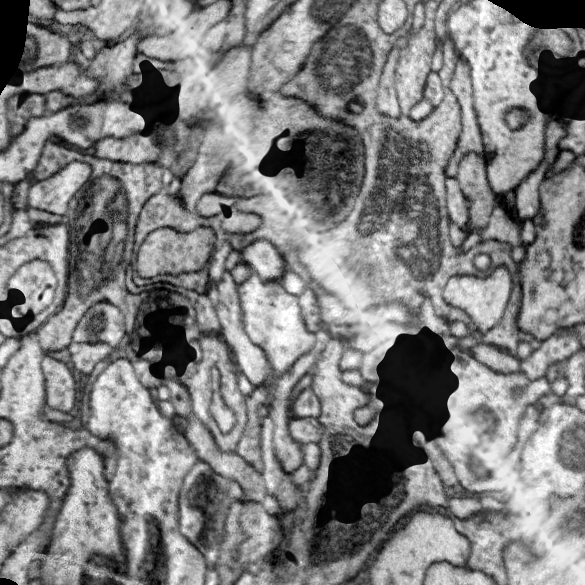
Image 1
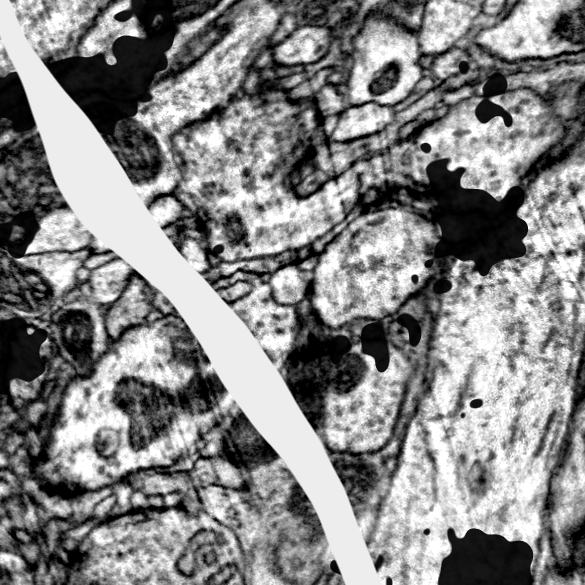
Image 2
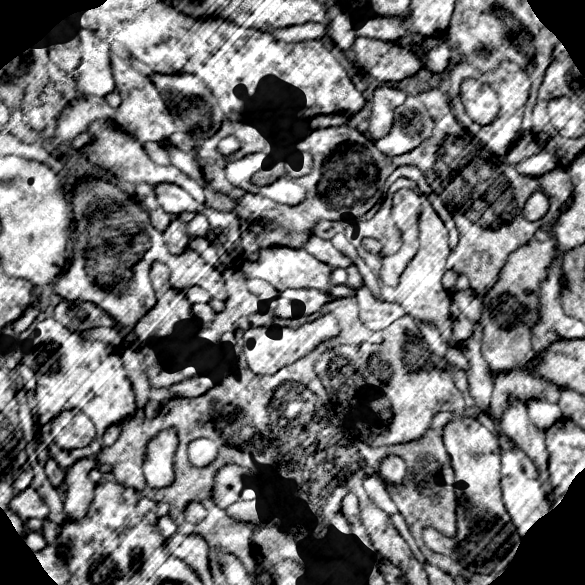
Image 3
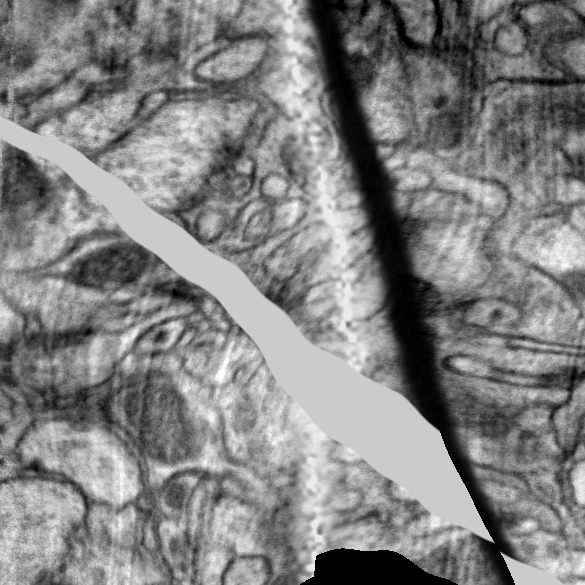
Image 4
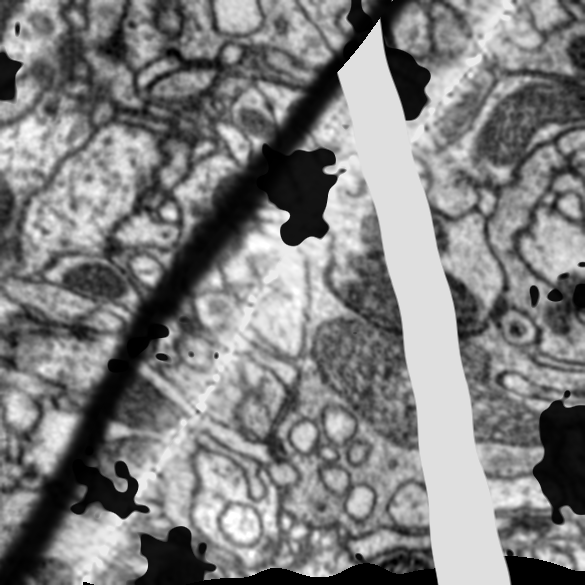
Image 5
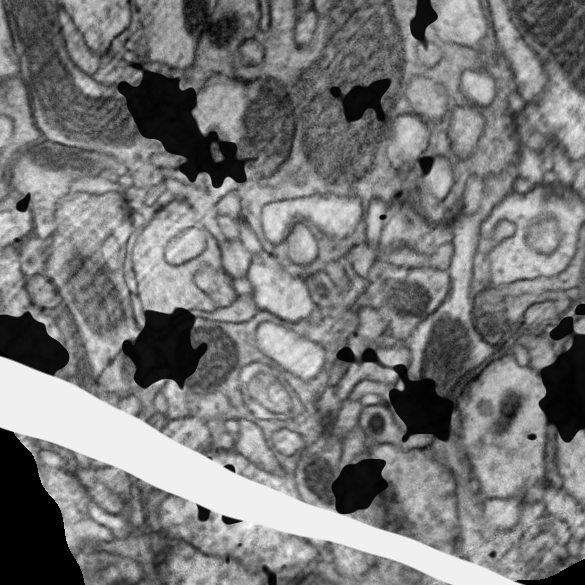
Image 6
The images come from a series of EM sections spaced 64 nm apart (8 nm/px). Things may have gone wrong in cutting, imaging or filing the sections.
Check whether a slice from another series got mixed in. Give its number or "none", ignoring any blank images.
2

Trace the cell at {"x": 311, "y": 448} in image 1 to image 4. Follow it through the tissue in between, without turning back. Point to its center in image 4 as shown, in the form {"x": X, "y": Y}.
{"x": 172, "y": 365}

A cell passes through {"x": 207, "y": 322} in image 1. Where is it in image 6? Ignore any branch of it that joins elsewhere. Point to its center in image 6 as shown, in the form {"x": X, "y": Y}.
{"x": 242, "y": 309}

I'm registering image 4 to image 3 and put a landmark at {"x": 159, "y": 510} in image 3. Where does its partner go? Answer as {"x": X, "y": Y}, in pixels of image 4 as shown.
{"x": 381, "y": 514}

